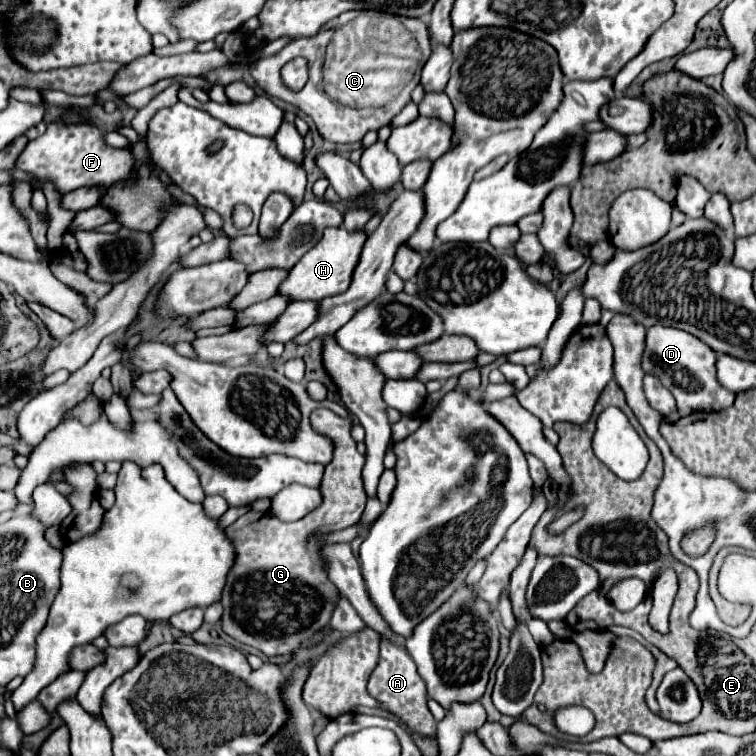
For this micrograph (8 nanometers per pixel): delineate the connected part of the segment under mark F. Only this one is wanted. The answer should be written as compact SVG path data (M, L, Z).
M49 123L45 135L29 141L15 161L17 169L31 173L35 181L51 179L63 193L89 185L107 189L117 181L129 179L133 175L133 165L135 165L133 155L125 149L109 147L95 125L57 125L57 123Z

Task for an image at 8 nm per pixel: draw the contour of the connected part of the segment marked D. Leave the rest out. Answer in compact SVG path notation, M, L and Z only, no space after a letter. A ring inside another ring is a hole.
M655 325L647 329L643 371L655 375L673 393L681 415L689 415L691 411L713 413L733 405L735 395L723 389L723 385L719 385L715 375L717 371L715 363L717 363L717 353L709 345L699 341L695 335L663 325Z

